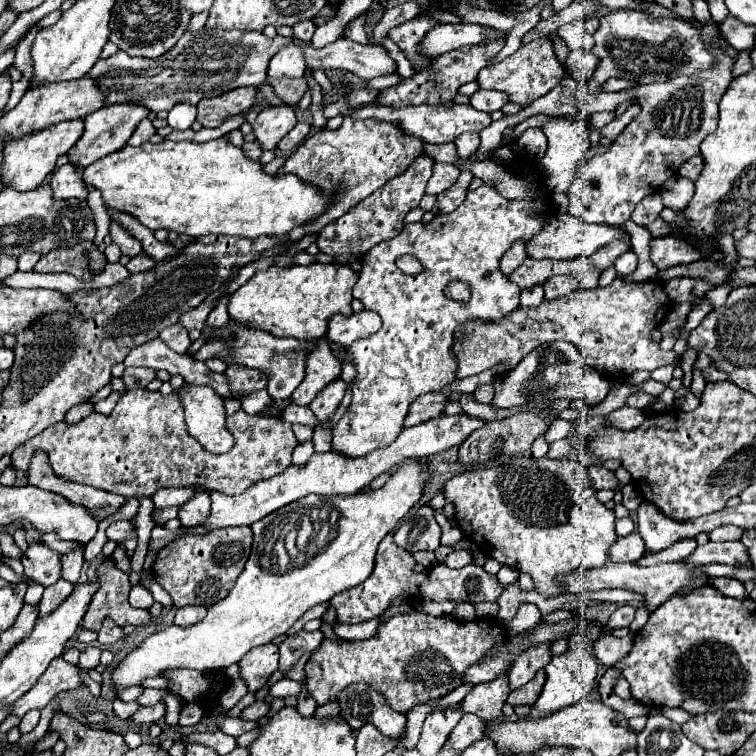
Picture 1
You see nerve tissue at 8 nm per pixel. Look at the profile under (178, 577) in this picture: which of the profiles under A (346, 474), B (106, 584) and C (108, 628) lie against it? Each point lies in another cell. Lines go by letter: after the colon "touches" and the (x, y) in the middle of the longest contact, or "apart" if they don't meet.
A: touches (218, 528)
B: apart
C: apart

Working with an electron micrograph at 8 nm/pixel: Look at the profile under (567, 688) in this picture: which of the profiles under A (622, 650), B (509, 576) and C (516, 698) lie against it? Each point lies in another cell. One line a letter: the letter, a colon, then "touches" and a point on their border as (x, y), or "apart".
A: touches (595, 658)
B: apart
C: touches (542, 687)

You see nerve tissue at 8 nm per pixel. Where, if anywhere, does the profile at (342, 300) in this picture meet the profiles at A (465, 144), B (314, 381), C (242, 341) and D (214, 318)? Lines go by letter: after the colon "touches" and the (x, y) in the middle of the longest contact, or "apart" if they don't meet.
A: apart
B: touches (316, 338)
C: touches (271, 333)
D: touches (227, 306)

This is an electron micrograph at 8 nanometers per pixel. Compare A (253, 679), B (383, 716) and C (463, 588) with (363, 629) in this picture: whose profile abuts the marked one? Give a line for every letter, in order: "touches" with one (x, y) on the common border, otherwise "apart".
A: apart
B: apart
C: touches (356, 623)

